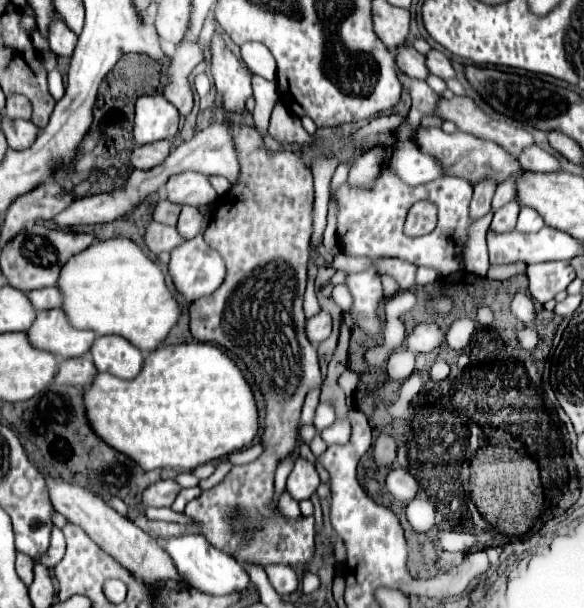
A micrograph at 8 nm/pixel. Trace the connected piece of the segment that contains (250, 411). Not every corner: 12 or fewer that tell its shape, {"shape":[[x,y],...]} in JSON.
{"shape":[[221,348],[97,374],[85,414],[143,470],[249,446],[257,404]]}

